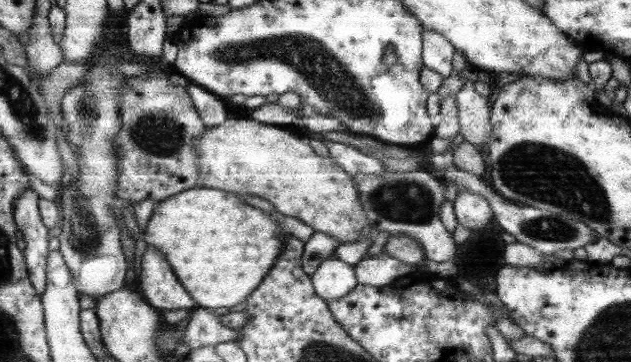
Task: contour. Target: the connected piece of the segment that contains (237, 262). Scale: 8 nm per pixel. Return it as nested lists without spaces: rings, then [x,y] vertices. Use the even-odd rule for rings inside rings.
[[[199,185],[196,188],[181,191],[171,198],[165,199],[163,202],[156,202],[156,205],[154,205],[154,213],[152,213],[152,217],[150,217],[150,221],[148,221],[143,231],[143,237],[147,243],[147,247],[155,247],[158,251],[164,251],[164,255],[168,255],[168,263],[172,263],[172,267],[176,267],[176,275],[180,275],[180,279],[184,279],[184,287],[188,287],[188,291],[192,291],[192,300],[195,301],[195,306],[199,310],[204,308],[208,310],[215,310],[221,307],[232,308],[238,304],[247,302],[250,295],[259,289],[258,285],[264,279],[264,275],[272,269],[272,263],[278,261],[278,253],[282,253],[280,249],[286,246],[286,243],[283,243],[283,235],[288,233],[282,233],[280,224],[276,224],[268,215],[264,215],[260,209],[254,209],[254,207],[242,203],[236,195],[228,195],[224,191],[226,190],[212,189]]]

